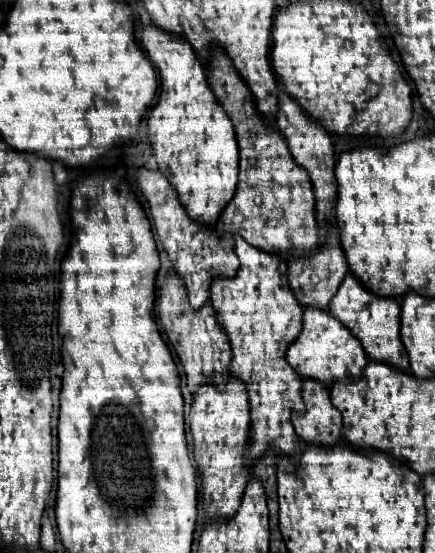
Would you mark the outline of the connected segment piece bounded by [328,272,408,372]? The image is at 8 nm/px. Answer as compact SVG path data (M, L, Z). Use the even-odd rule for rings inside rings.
M348 272L328 310L334 318L338 318L346 328L352 330L352 334L362 342L366 354L372 360L382 360L408 372L408 356L400 340L400 304L394 298L378 298L376 294L370 294L370 290L362 288L358 278Z

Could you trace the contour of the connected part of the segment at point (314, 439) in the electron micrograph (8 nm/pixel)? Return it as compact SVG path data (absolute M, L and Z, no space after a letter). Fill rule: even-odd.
M306 378L302 384L304 412L292 412L292 424L296 434L310 444L330 446L340 438L342 416L330 402L330 392L320 380Z

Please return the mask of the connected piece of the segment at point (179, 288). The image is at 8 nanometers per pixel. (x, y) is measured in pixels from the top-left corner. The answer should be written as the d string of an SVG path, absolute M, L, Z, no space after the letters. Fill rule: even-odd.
M166 274L158 290L158 320L184 366L190 392L194 394L202 382L224 384L228 378L232 350L228 334L222 328L222 324L218 324L218 314L212 308L212 304L206 302L200 310L194 310L186 298L186 286L176 274Z

